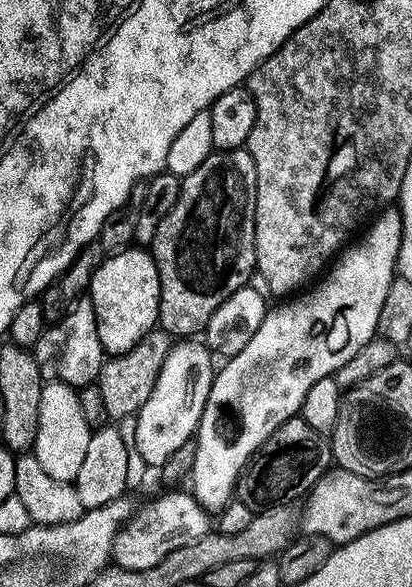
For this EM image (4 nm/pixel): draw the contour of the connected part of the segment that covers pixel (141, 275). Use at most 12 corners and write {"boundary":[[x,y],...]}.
{"boundary":[[148,250],[94,269],[87,297],[106,356],[158,326],[161,286]]}

